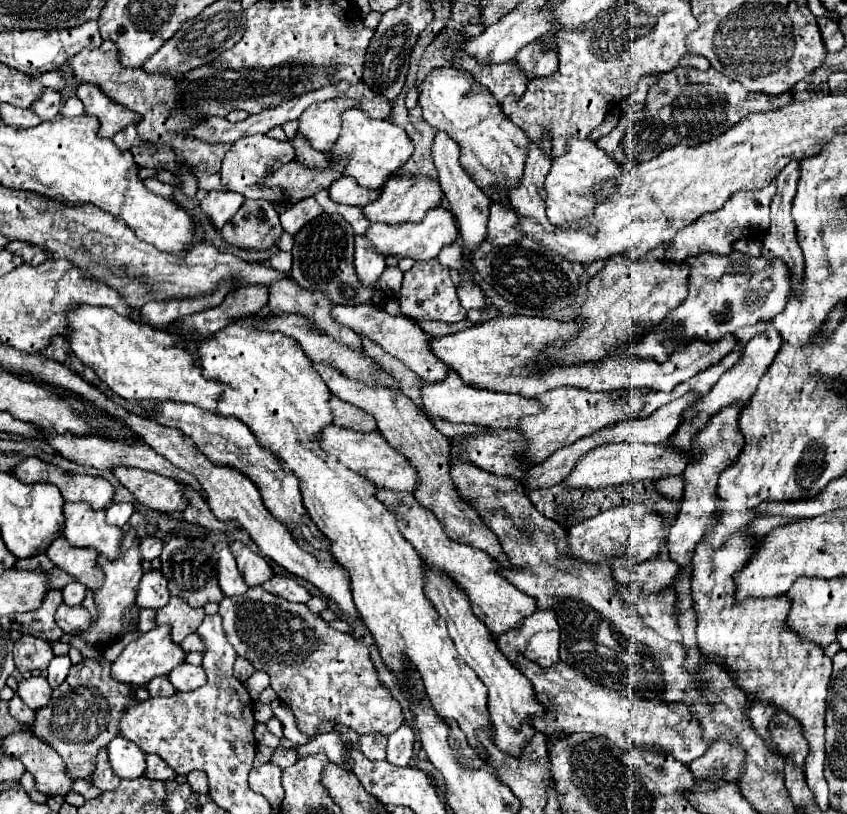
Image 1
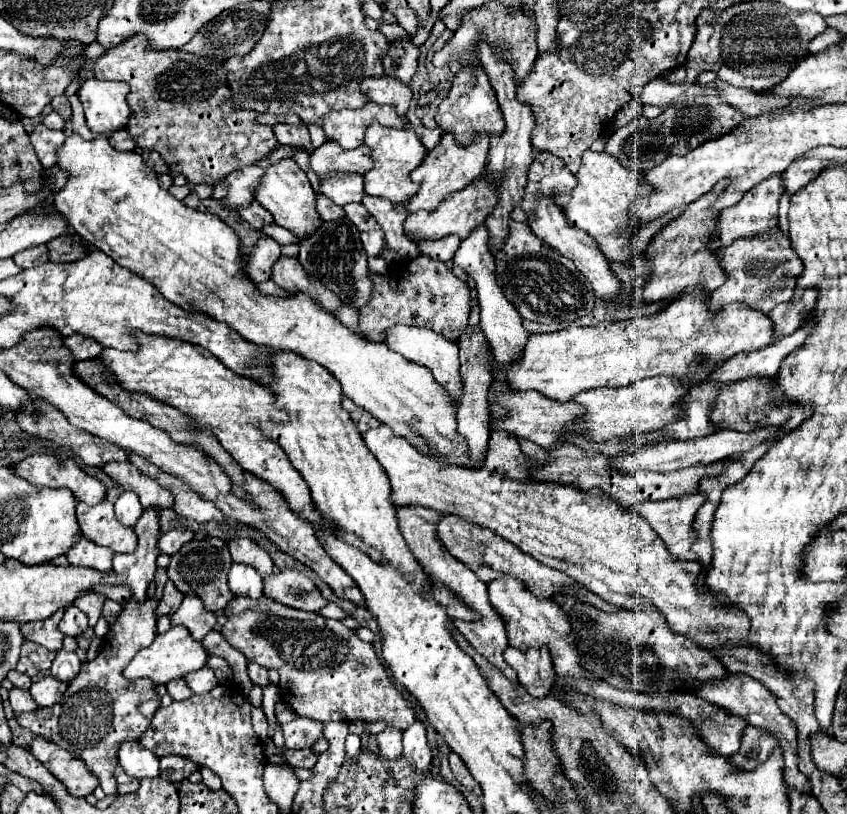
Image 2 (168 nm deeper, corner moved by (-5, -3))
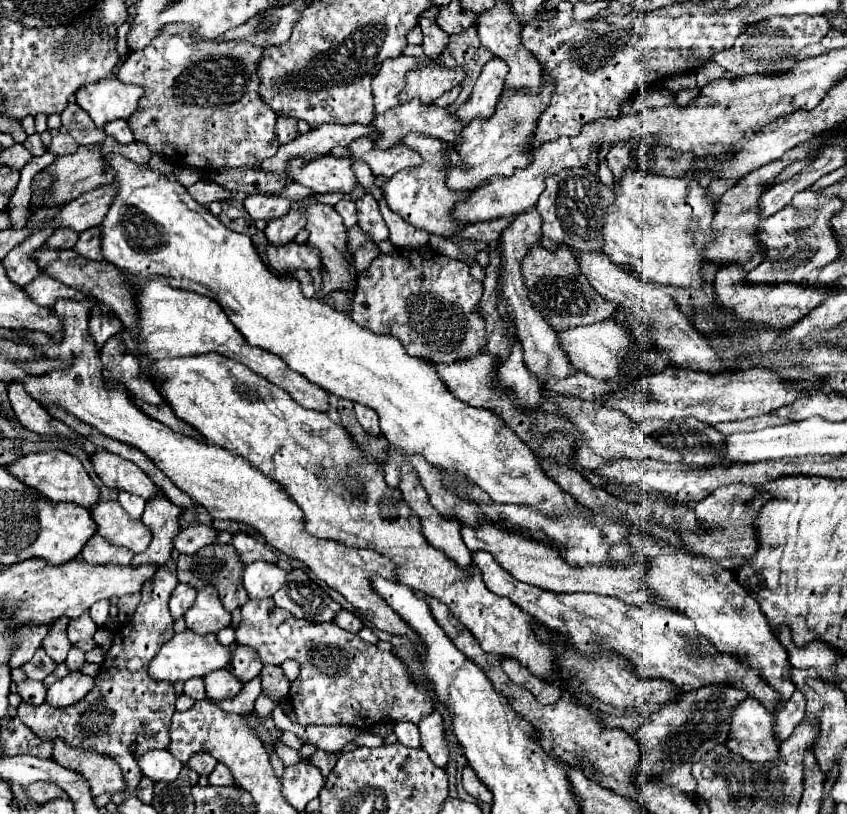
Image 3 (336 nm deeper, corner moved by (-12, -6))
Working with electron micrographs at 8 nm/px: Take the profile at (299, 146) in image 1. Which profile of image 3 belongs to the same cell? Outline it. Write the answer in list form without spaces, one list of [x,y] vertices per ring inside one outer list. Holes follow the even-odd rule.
[[[278,117],[278,121],[276,121],[276,135],[278,135],[280,145],[286,145],[286,143],[292,141],[296,135],[300,135],[296,119],[290,119],[290,117]]]

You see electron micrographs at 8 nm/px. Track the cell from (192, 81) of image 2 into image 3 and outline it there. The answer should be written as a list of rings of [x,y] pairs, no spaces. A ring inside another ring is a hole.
[[[168,25],[164,27],[148,47],[140,51],[132,51],[126,61],[116,69],[116,79],[122,83],[140,85],[144,95],[138,103],[138,109],[128,119],[128,125],[134,133],[134,141],[144,143],[154,153],[162,153],[172,161],[180,161],[190,169],[240,169],[252,167],[258,169],[260,163],[272,157],[280,143],[274,133],[276,113],[264,105],[256,93],[258,75],[256,63],[260,61],[262,49],[250,43],[230,41],[230,43],[214,43],[214,41],[192,41],[188,25]]]

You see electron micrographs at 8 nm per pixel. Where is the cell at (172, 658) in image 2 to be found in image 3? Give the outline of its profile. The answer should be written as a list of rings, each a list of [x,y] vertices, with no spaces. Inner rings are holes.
[[[186,629],[182,633],[176,633],[170,641],[162,645],[158,655],[148,665],[148,675],[156,681],[184,683],[192,677],[204,677],[216,669],[228,667],[230,659],[232,659],[232,649],[220,645],[216,635],[196,635],[194,631]]]

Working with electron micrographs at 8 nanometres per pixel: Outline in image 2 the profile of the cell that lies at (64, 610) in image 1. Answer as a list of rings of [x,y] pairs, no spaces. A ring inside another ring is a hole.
[[[69,606],[69,610],[65,610],[63,620],[59,622],[59,630],[65,636],[81,636],[87,630],[87,618],[85,614],[81,614],[81,610],[77,606]]]

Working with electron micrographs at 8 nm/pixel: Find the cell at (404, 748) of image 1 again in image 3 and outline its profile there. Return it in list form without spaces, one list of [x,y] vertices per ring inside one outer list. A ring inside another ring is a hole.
[[[432,713],[432,715],[424,717],[424,721],[420,721],[418,727],[420,727],[420,747],[430,755],[430,759],[436,767],[446,767],[448,745],[446,745],[446,739],[444,739],[442,715]]]

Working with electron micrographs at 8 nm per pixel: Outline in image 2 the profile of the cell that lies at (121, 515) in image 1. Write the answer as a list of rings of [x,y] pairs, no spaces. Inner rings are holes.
[[[131,490],[123,492],[123,494],[117,498],[117,502],[115,502],[115,516],[117,516],[117,520],[119,520],[121,524],[125,524],[125,526],[135,526],[137,518],[141,516],[141,512],[143,512],[141,502],[139,502],[137,494],[131,492]]]

